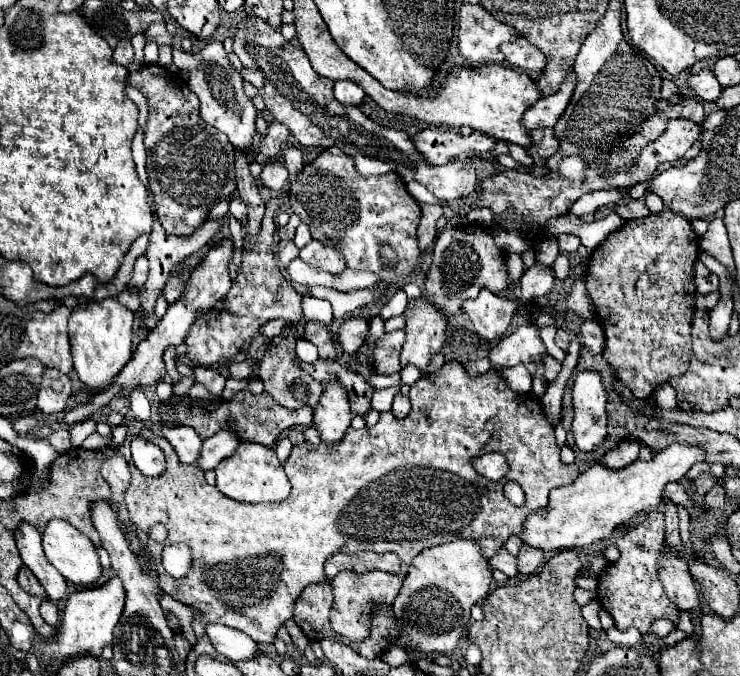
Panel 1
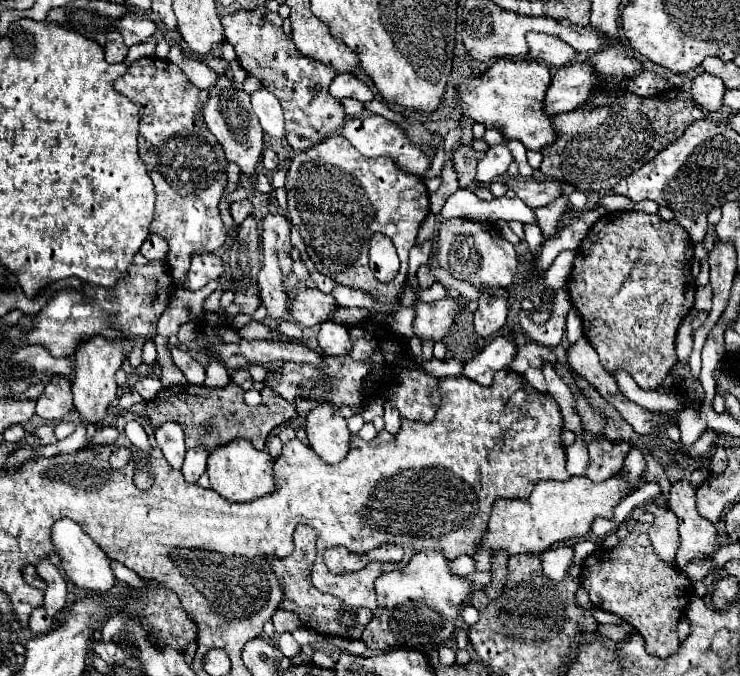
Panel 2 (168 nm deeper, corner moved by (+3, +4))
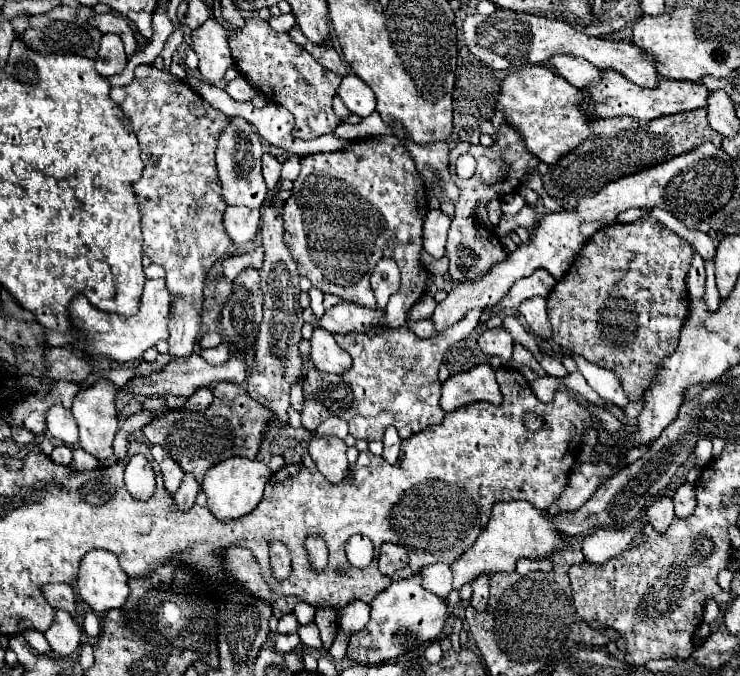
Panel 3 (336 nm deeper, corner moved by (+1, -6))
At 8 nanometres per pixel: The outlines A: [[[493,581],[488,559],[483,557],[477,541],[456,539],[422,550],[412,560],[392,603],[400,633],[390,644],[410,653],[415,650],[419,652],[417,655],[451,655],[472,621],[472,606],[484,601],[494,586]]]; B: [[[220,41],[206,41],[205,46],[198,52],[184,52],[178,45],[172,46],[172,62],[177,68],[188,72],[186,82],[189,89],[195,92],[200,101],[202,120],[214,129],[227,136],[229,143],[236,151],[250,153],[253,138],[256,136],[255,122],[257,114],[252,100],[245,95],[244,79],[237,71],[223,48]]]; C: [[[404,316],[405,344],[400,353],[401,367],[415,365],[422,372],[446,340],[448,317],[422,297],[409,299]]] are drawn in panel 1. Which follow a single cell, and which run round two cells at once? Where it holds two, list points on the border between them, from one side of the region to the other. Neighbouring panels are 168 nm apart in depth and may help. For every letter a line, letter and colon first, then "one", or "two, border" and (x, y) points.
A: one
B: one
C: one

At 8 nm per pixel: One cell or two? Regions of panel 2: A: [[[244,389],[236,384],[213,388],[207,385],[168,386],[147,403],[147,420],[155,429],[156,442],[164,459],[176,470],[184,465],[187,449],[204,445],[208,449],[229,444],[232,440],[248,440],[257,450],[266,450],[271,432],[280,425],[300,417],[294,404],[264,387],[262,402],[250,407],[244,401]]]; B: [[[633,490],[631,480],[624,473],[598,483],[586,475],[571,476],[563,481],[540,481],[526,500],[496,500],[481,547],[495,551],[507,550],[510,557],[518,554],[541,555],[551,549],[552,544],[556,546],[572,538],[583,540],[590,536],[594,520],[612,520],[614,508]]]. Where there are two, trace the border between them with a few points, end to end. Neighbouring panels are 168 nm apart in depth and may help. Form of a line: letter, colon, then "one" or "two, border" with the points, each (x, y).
A: two, border (155, 429), (165, 421), (176, 421), (183, 428), (184, 443), (187, 448)
B: one

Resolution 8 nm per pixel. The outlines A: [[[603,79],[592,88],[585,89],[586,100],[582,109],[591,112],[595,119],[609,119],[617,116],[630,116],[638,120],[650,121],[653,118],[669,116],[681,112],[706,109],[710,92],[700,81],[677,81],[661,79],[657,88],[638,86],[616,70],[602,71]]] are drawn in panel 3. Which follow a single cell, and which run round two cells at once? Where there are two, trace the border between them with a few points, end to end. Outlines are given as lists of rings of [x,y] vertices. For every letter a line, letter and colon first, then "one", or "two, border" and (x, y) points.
A: one

